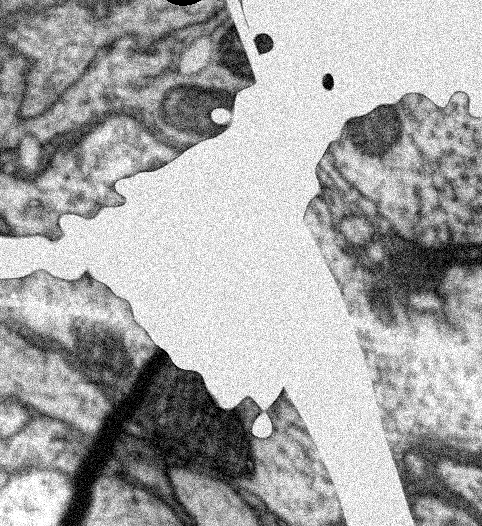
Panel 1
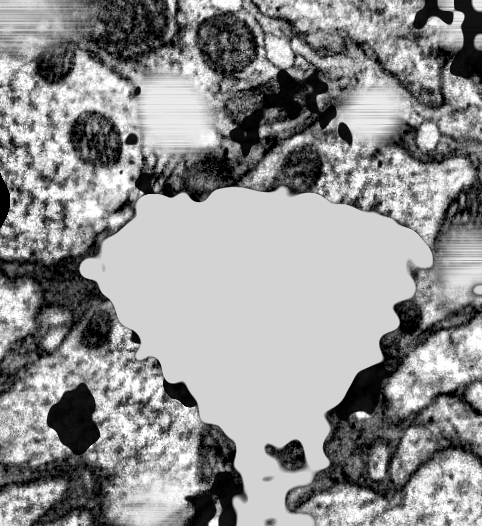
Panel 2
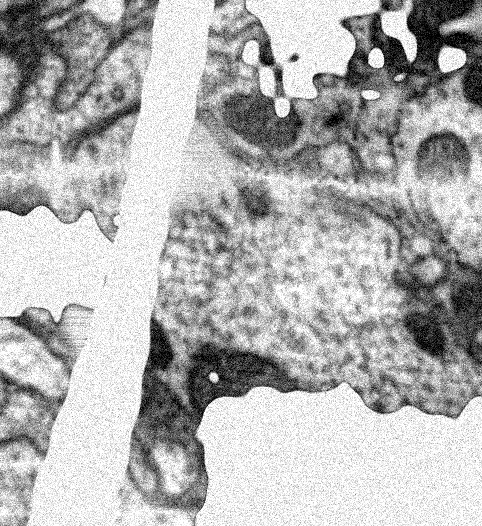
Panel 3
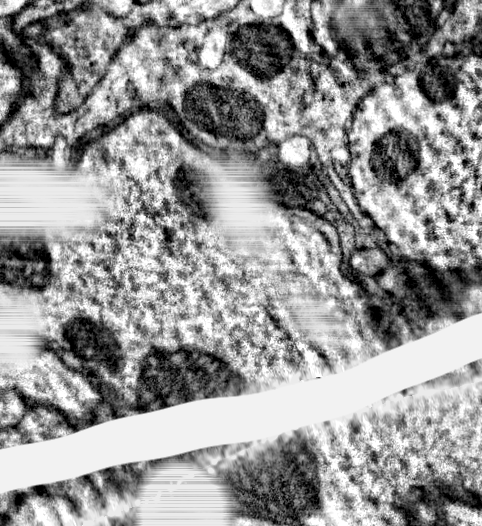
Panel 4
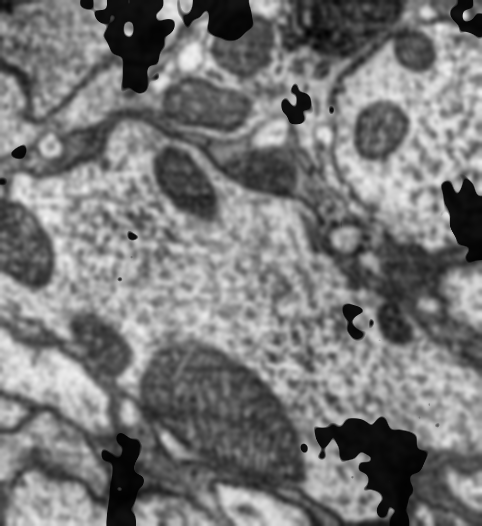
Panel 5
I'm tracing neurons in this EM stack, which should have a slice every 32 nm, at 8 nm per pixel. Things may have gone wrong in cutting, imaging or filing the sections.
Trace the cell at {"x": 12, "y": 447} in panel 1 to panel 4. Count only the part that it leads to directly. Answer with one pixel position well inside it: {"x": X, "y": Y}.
{"x": 42, "y": 427}

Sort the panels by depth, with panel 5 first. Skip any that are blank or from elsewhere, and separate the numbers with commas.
5, 2, 1, 4, 3

